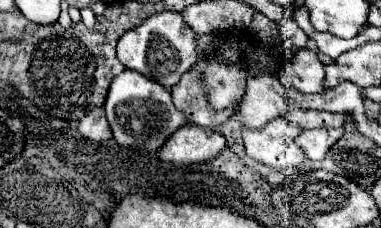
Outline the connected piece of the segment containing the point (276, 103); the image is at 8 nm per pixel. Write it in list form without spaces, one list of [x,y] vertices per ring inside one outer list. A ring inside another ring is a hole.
[[[255,72],[247,80],[245,100],[239,106],[239,114],[245,128],[263,128],[267,122],[275,120],[281,110],[289,104],[287,88],[271,72]]]

